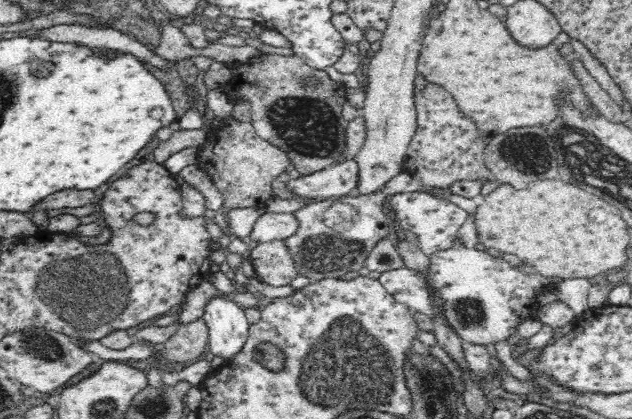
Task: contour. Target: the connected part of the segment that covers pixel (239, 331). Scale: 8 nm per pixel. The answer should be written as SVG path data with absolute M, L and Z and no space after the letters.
M219 291L207 301L202 318L209 328L208 344L213 355L228 360L241 351L247 341L249 328L252 326L247 322L243 310L244 308L235 303L231 296L225 297L223 292L219 293Z

